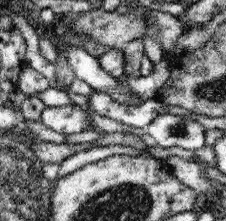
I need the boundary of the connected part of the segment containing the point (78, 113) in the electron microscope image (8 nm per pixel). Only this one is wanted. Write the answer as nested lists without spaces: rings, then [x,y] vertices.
[[[76,104],[64,107],[46,107],[40,119],[48,128],[58,134],[74,134],[84,130],[92,130],[94,122],[90,116]]]

